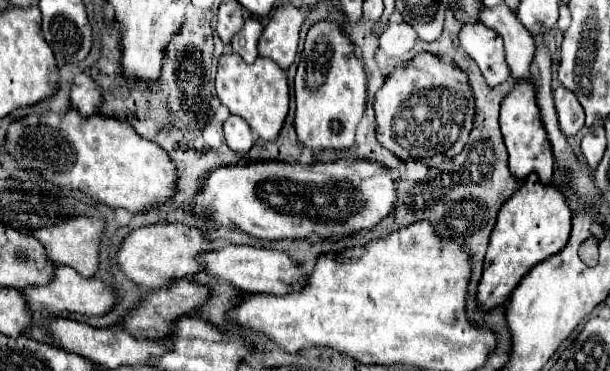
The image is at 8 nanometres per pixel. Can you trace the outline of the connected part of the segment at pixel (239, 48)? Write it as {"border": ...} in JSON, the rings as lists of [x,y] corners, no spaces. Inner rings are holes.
{"border":[[[247,16],[245,26],[231,40],[233,52],[237,52],[245,62],[251,64],[259,56],[257,54],[257,40],[261,34],[263,34],[263,24],[255,16]]]}

